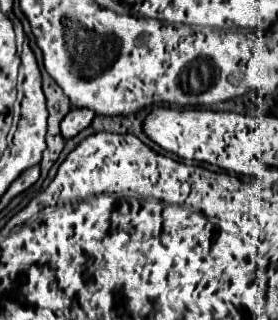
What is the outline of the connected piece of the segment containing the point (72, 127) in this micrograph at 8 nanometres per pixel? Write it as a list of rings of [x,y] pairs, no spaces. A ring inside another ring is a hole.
[[[73,108],[61,122],[61,134],[63,138],[73,138],[77,136],[83,128],[87,128],[91,124],[91,120],[95,118],[95,112],[93,110],[87,110],[87,108]]]

